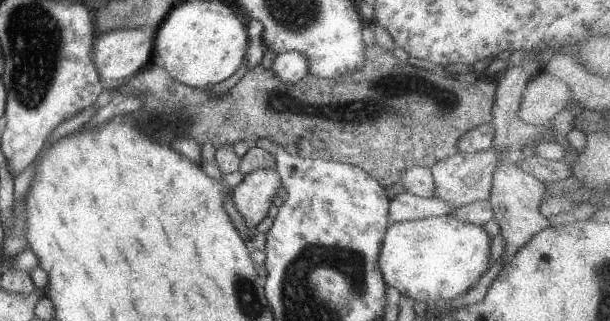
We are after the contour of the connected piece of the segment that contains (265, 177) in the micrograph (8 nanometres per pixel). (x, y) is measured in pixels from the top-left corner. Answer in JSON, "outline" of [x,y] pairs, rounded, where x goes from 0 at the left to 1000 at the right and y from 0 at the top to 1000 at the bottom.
{"outline":[[[452,517],[428,523],[400,545],[379,601],[385,648],[402,685],[403,704],[420,710],[438,676],[448,617],[454,614],[464,586]]]}

